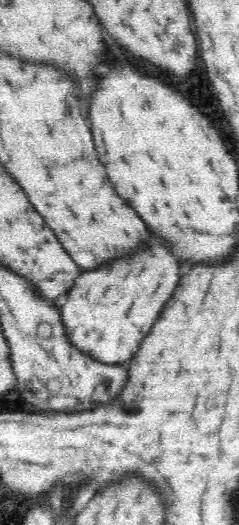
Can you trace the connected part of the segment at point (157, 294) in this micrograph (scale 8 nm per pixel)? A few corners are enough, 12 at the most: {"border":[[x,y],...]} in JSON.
{"border":[[153,256],[85,272],[59,309],[80,355],[134,359],[177,284]]}

